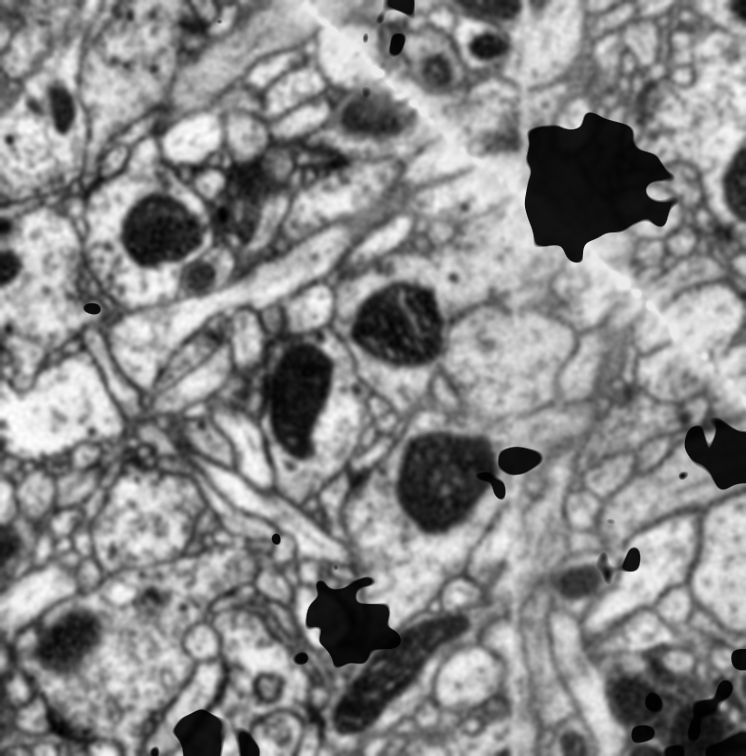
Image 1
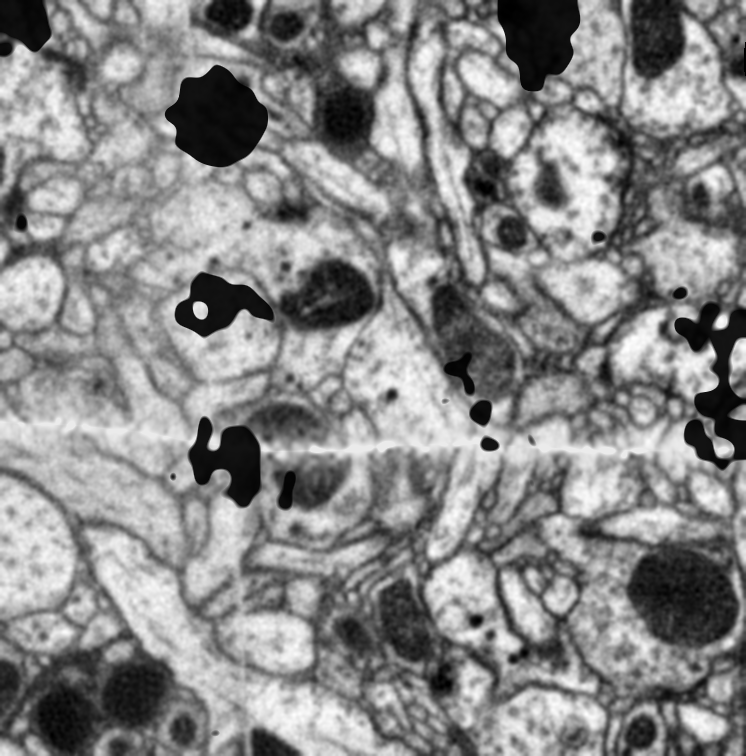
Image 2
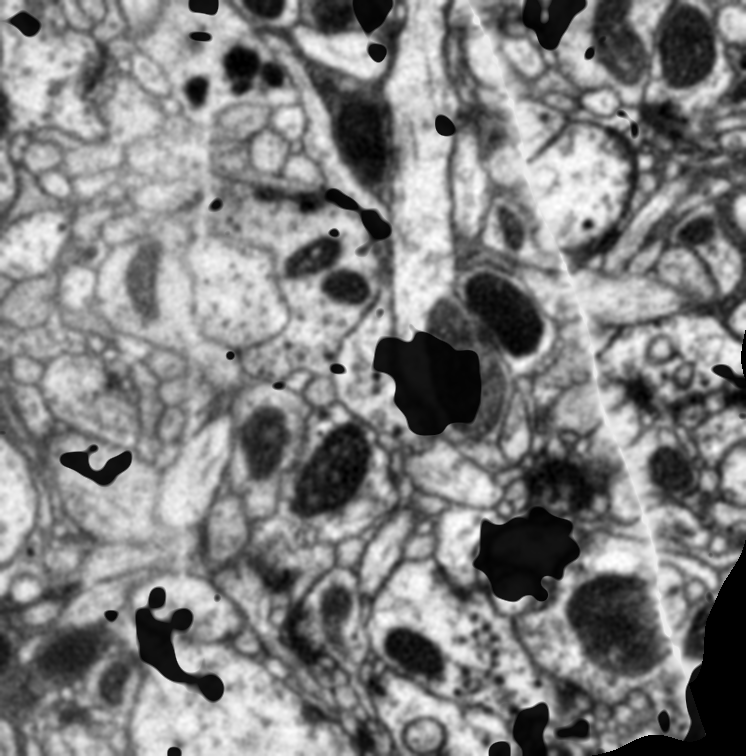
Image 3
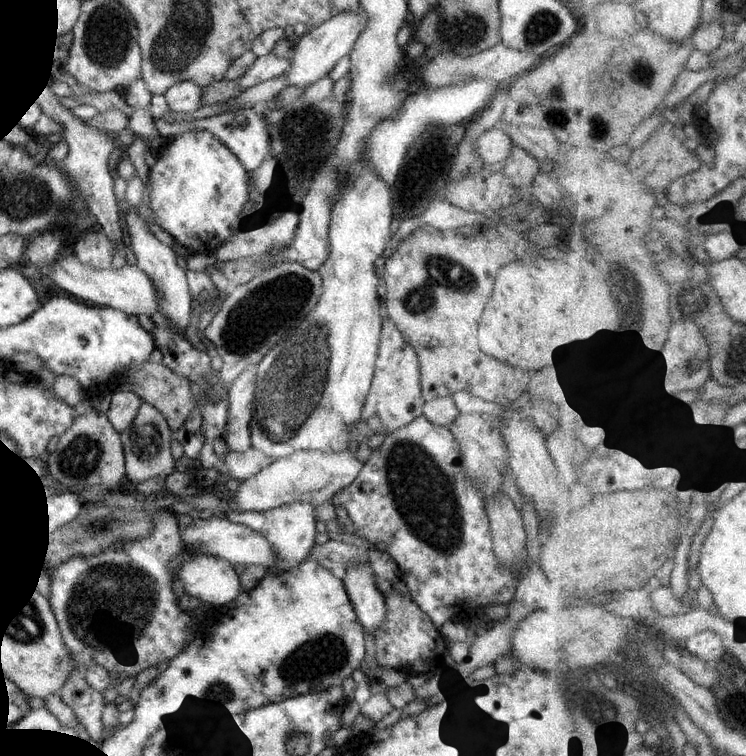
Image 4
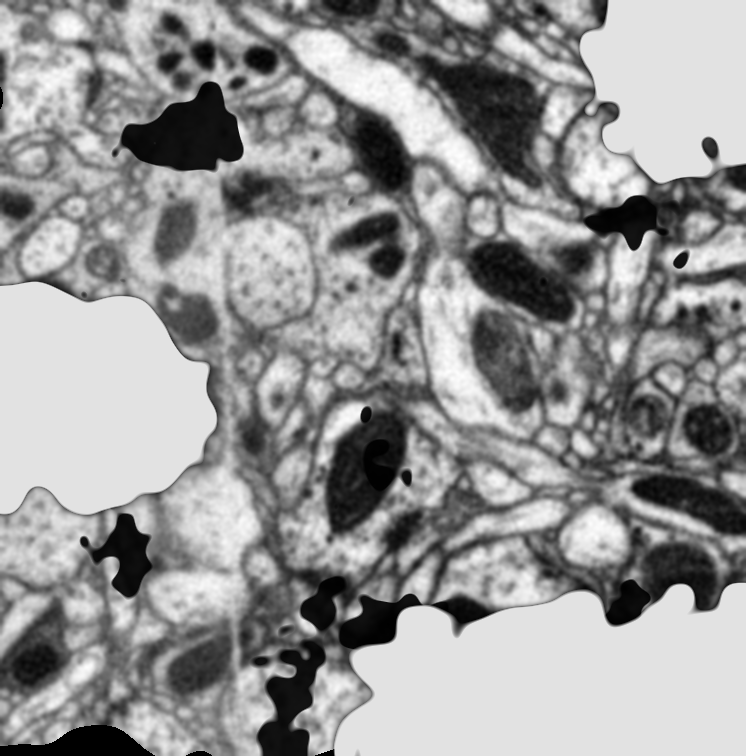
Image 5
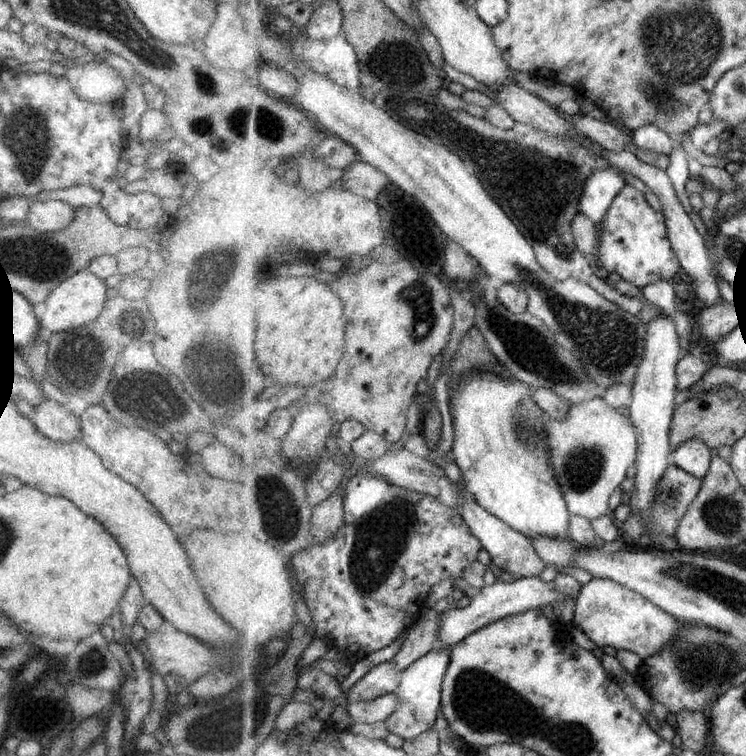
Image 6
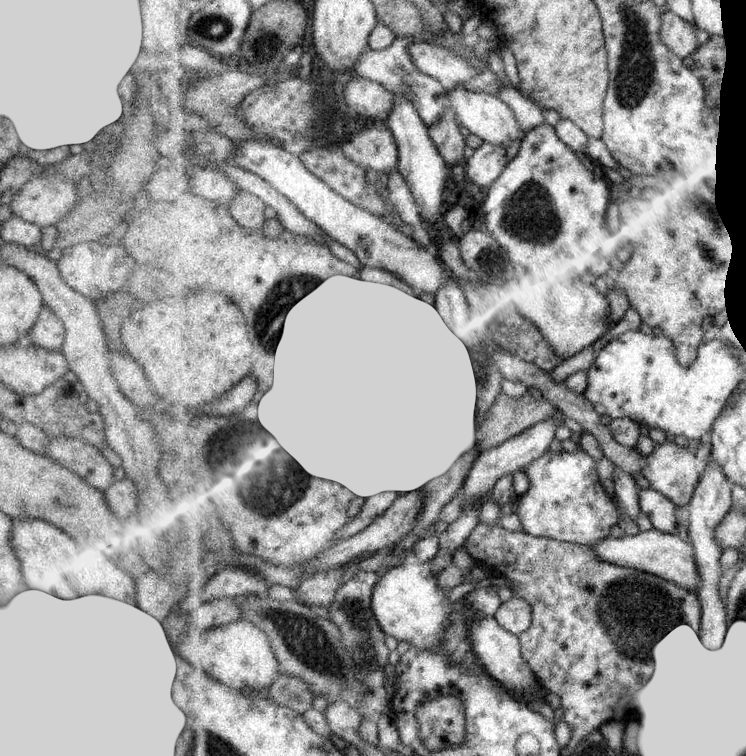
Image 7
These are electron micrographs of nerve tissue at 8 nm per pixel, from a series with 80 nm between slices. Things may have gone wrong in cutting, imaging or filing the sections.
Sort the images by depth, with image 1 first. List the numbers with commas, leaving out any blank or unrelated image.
1, 7, 2, 3, 4, 5, 6

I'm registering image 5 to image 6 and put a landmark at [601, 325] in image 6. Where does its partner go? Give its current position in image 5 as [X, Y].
[573, 246]

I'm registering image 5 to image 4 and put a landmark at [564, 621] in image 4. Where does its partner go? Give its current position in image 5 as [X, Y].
[225, 583]

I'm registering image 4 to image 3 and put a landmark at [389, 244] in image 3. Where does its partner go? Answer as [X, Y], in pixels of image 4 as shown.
[388, 256]

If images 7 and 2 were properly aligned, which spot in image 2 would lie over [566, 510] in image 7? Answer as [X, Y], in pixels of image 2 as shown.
[605, 489]

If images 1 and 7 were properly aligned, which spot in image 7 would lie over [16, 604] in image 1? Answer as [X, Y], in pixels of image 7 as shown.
[694, 579]

